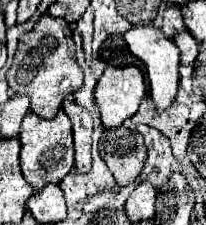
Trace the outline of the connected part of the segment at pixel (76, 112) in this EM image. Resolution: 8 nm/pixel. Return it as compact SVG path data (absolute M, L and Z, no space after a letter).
M73 98L63 100L63 110L71 120L75 138L75 168L79 172L89 172L91 168L91 130L93 116L89 110L79 106Z

